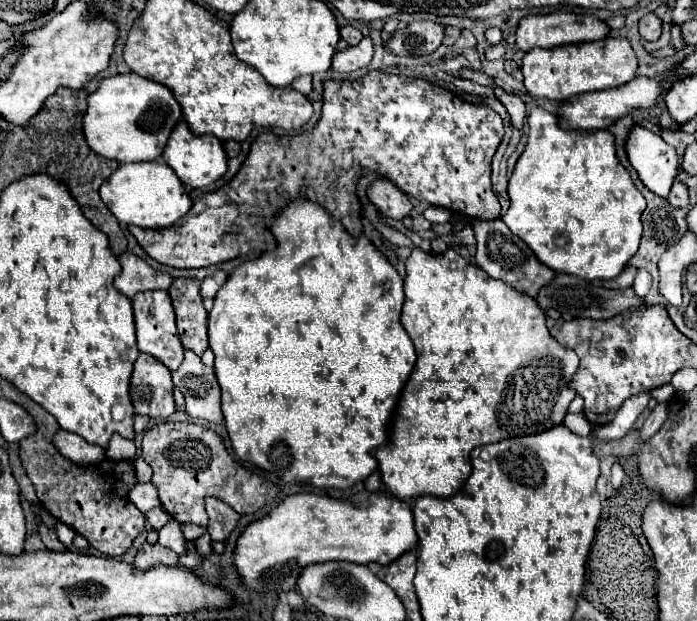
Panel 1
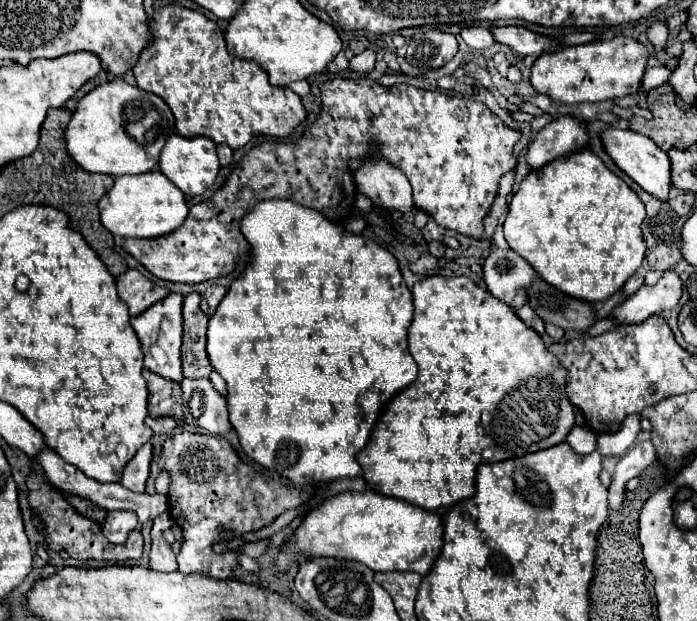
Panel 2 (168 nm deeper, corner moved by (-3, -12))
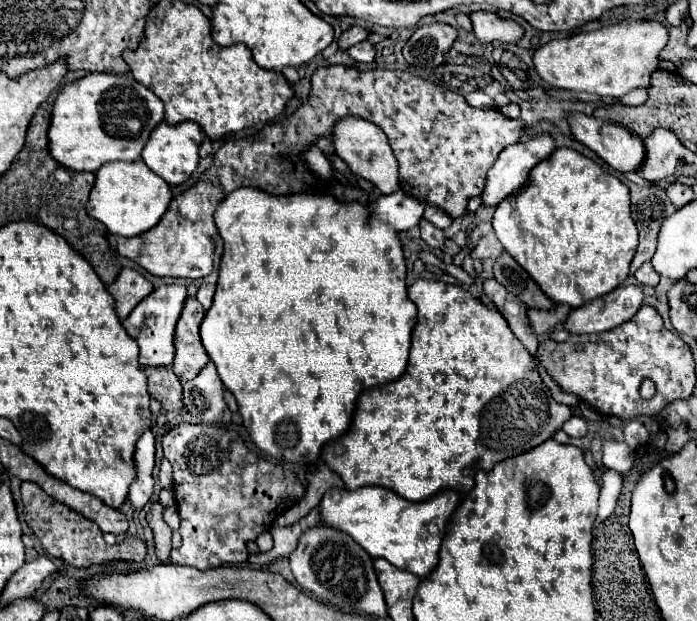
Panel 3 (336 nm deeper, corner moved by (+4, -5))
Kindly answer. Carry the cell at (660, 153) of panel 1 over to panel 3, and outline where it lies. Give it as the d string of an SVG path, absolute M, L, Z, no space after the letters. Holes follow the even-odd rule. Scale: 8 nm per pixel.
M569 113L567 115L567 123L571 127L573 137L583 143L585 147L589 147L593 153L597 153L607 165L611 165L613 169L625 173L625 171L637 171L637 167L641 165L641 161L645 159L645 147L643 141L635 135L629 133L625 127L615 125L615 123L607 123L603 119L597 117L589 117L583 113Z

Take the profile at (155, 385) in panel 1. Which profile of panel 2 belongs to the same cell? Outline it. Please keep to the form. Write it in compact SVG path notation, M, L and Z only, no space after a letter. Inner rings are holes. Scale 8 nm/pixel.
M150 370L142 372L146 384L148 384L148 414L152 418L162 418L162 416L172 416L172 418L182 418L182 392L180 384L166 380L158 374L152 374Z

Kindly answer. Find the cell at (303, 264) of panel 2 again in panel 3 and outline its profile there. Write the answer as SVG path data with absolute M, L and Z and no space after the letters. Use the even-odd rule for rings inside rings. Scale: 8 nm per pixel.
M239 187L229 193L215 209L215 225L221 235L225 249L219 265L219 281L211 309L205 313L201 323L201 341L207 349L211 361L217 365L219 377L223 385L235 395L239 403L239 413L243 417L243 425L247 427L253 443L271 455L273 459L283 459L286 463L302 466L319 461L321 445L339 437L349 429L355 401L361 391L373 385L389 383L401 377L409 359L411 331L417 323L417 307L407 297L407 265L403 257L403 247L399 241L399 233L415 227L423 217L423 203L397 191L391 195L382 195L369 205L361 203L337 203L335 197L327 197L325 193L293 193L293 195L269 195L267 191L259 191L255 187Z

